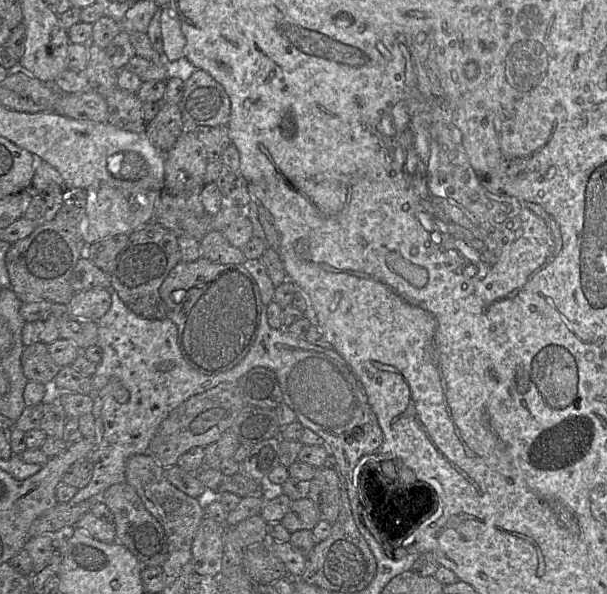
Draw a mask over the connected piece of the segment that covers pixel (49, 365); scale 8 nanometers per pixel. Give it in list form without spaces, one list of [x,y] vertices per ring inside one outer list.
[[[40,341],[24,347],[21,367],[28,381],[39,382],[50,387],[61,369],[49,354],[47,345]]]

